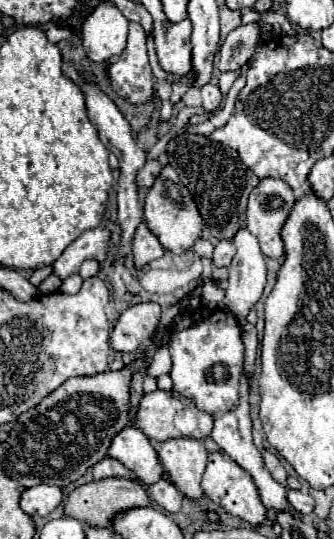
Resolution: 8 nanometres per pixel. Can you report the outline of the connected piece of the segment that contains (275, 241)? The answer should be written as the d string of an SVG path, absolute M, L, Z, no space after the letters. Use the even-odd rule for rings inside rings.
M263 178L257 188L249 194L249 204L247 204L247 230L259 240L261 252L269 258L281 258L285 254L283 240L281 240L281 228L295 204L293 190L289 188L287 182L279 178Z

